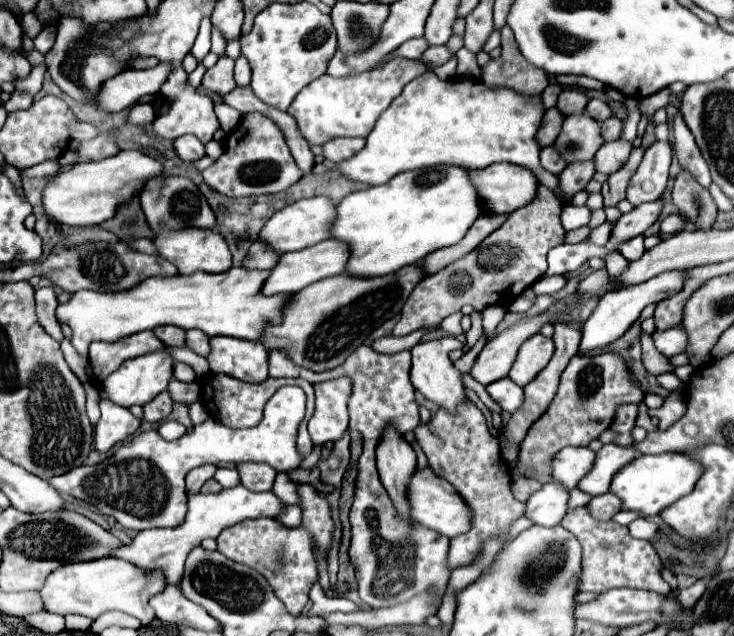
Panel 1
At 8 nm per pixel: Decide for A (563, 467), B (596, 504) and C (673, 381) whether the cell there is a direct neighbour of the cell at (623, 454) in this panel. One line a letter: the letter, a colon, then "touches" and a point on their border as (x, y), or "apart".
A: touches (588, 470)
B: touches (600, 494)
C: apart

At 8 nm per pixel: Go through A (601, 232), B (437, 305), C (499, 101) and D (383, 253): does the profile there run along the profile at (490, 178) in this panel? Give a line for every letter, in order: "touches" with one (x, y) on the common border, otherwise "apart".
A: apart
B: touches (527, 203)
C: touches (513, 164)
D: touches (477, 190)

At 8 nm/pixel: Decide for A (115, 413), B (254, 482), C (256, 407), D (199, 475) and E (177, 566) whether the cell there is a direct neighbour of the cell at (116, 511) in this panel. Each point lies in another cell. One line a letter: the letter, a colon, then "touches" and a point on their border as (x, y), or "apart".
A: touches (125, 440)
B: touches (258, 461)
C: touches (262, 416)
D: touches (190, 470)
E: touches (172, 526)

